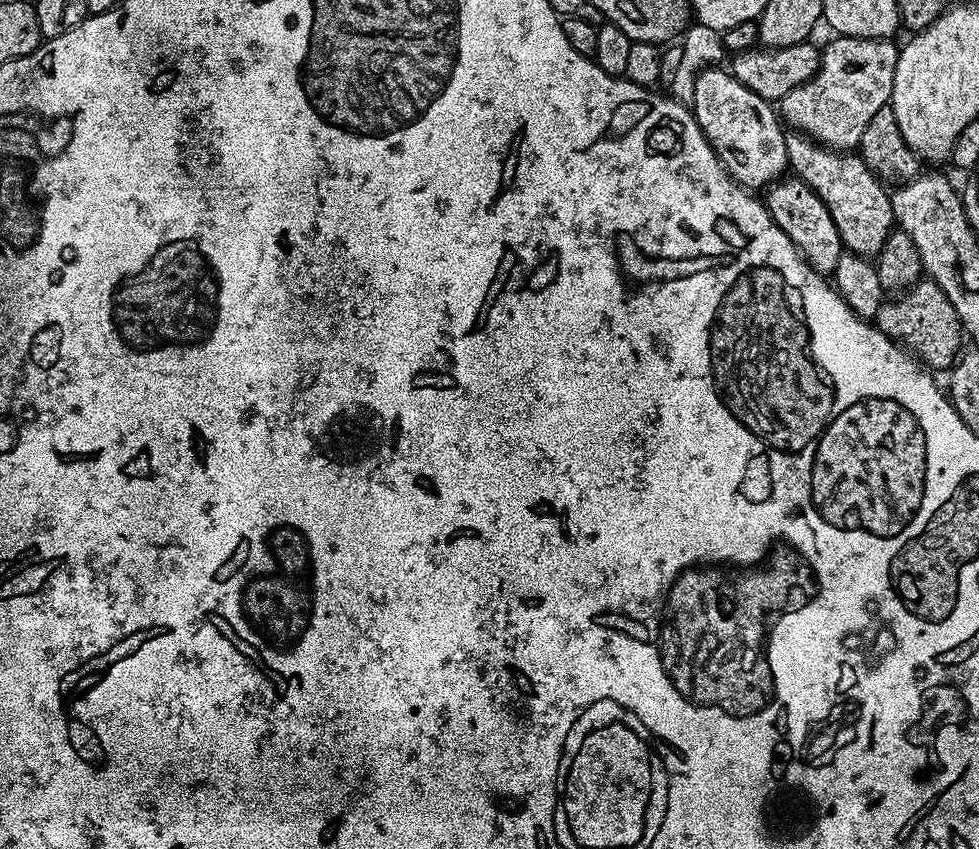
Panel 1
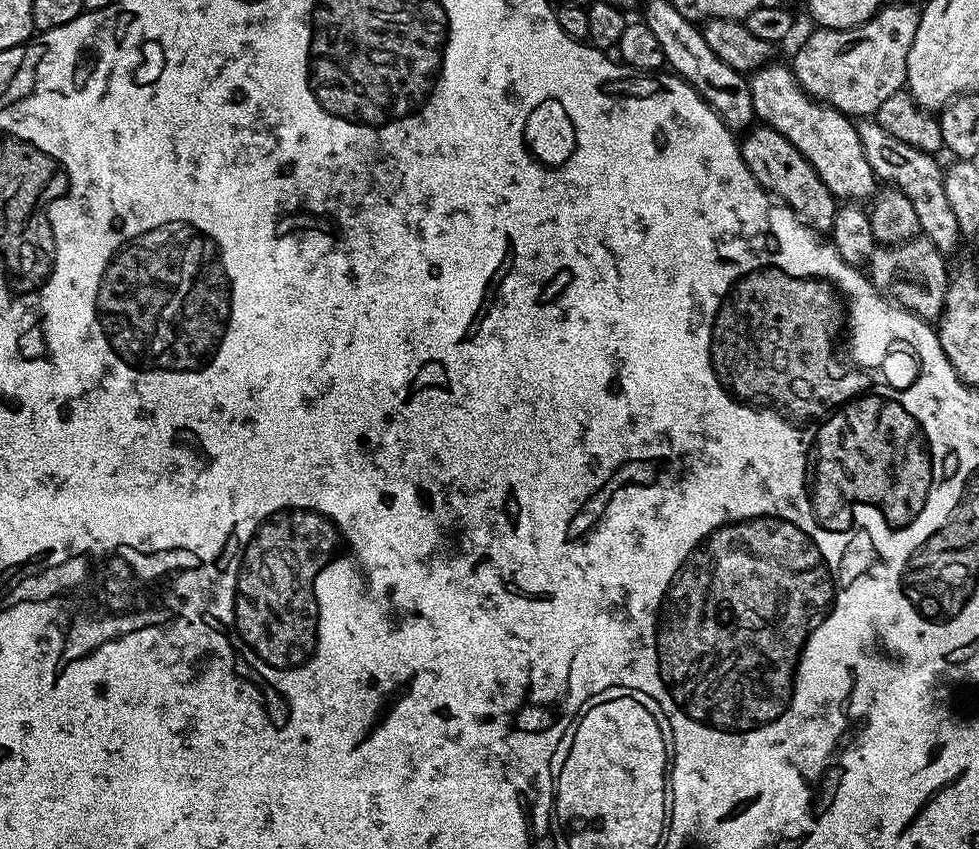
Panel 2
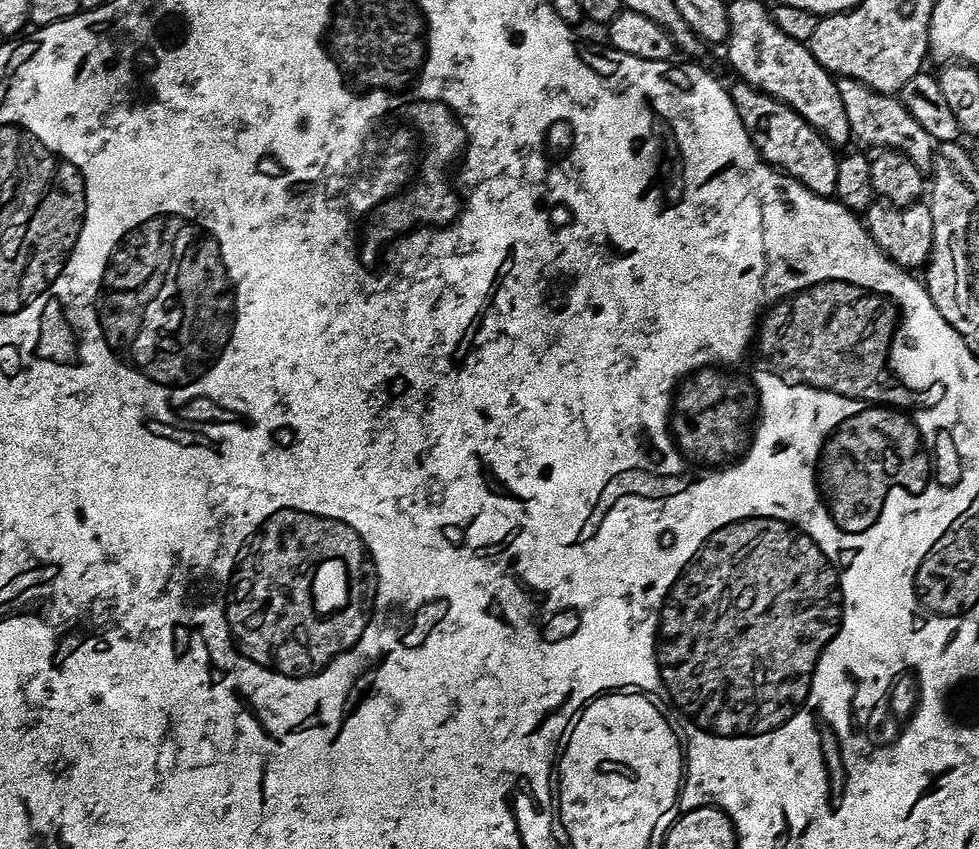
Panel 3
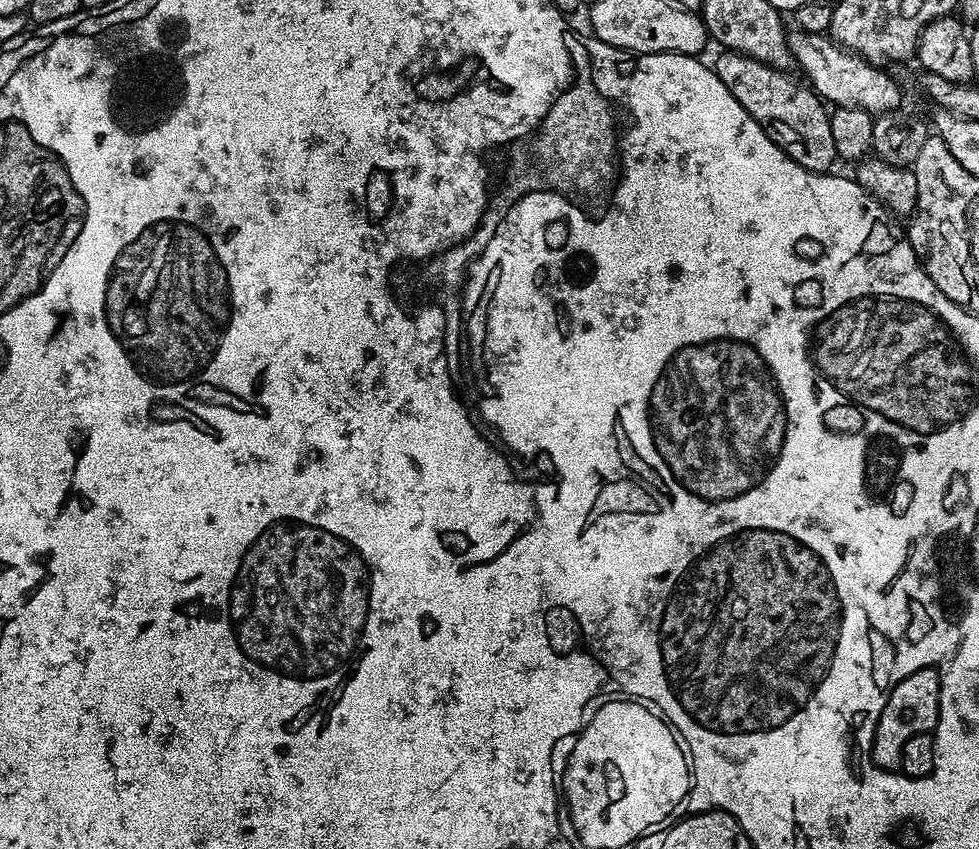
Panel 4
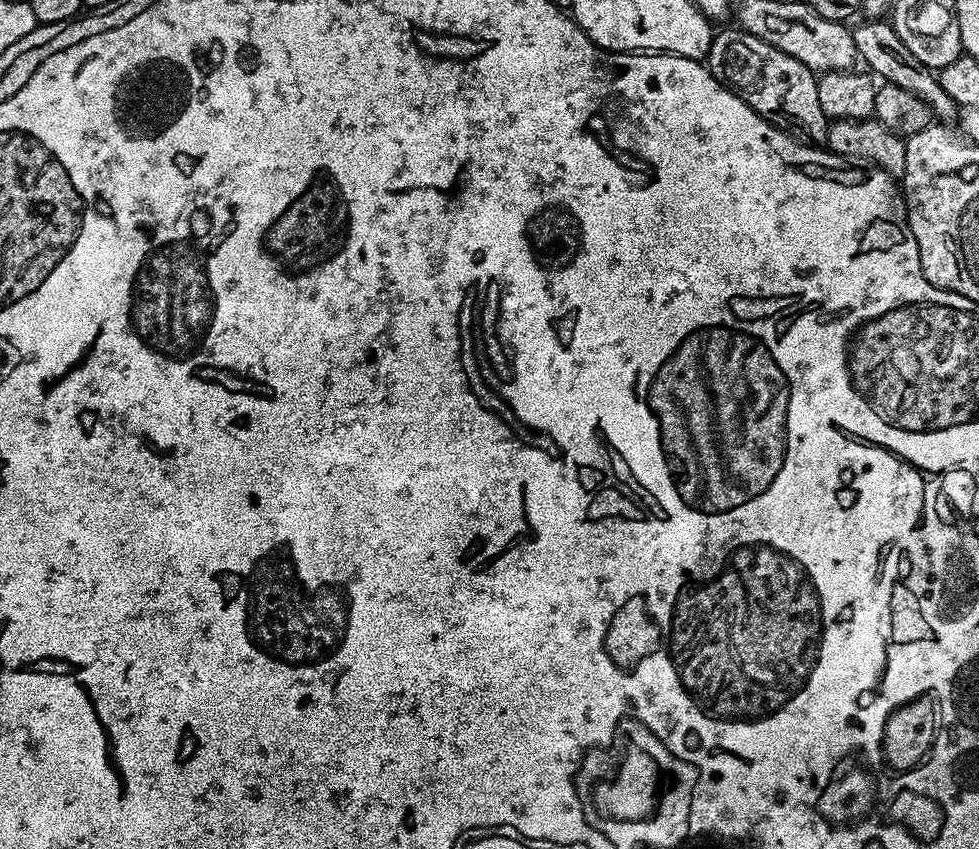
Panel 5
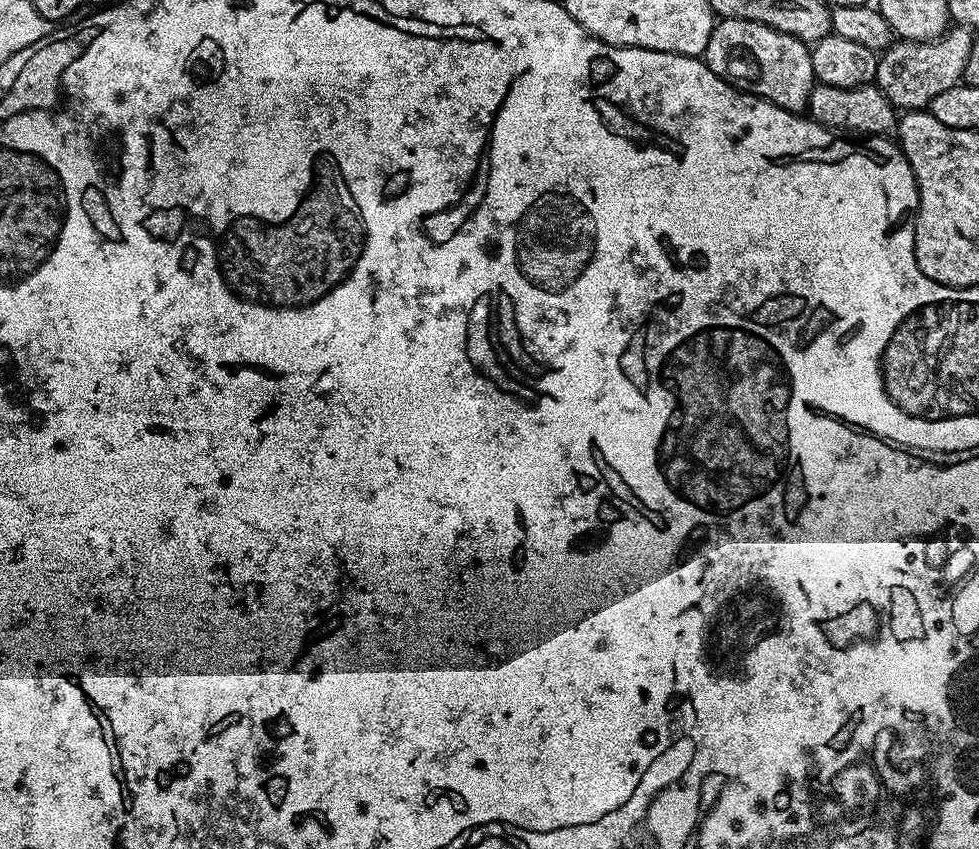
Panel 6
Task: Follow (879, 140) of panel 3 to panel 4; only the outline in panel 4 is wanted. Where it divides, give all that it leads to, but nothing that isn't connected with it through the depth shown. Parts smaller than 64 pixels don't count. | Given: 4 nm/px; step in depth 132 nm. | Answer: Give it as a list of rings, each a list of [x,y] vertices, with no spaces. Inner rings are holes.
[[[799,30],[788,32],[788,49],[792,51],[793,61],[804,71],[803,79],[807,81],[813,92],[820,97],[821,100],[829,105],[841,108],[858,107],[864,108],[866,111],[879,114],[881,112],[891,112],[899,109],[900,104],[900,88],[896,85],[896,80],[891,76],[891,71],[885,70],[883,67],[866,62],[861,56],[856,56],[852,52],[847,52],[845,48],[840,47],[831,36],[827,34],[820,35],[818,33],[806,33]]]

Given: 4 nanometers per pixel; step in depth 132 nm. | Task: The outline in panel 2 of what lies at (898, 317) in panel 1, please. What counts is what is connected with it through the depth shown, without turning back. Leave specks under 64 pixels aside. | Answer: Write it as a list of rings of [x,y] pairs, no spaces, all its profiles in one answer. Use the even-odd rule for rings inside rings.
[[[921,234],[905,244],[877,247],[872,261],[866,265],[866,272],[872,284],[889,300],[907,312],[921,316],[923,320],[936,322],[944,315],[944,299],[950,279],[950,264],[948,268],[944,260],[947,260],[945,253],[940,252],[932,240]]]

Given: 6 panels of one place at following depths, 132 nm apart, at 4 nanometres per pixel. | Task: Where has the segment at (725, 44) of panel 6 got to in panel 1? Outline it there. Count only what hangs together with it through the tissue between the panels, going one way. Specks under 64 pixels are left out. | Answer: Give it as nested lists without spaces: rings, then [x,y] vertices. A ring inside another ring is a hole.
[[[788,174],[767,189],[766,203],[772,221],[782,234],[786,234],[786,238],[790,238],[790,242],[794,242],[805,262],[818,273],[831,274],[846,249],[838,234],[838,226],[834,226],[834,218],[830,218],[830,210],[826,210],[826,202],[822,202],[822,198],[818,198],[818,194],[814,194],[814,190],[810,190],[799,176]]]

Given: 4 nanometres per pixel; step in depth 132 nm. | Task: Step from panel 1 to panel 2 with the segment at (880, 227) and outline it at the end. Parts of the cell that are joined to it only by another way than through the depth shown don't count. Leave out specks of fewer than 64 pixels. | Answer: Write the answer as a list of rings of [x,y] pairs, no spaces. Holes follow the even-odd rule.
[[[772,62],[763,68],[759,68],[756,72],[751,73],[748,80],[748,89],[750,90],[752,105],[756,111],[756,120],[761,125],[778,130],[778,134],[782,134],[782,138],[786,138],[786,142],[793,144],[806,158],[806,162],[810,162],[810,166],[814,166],[814,170],[818,170],[818,176],[822,178],[822,182],[826,182],[826,186],[837,201],[871,201],[878,191],[878,181],[874,170],[870,170],[870,162],[866,158],[862,138],[856,129],[857,121],[846,113],[840,112],[829,104],[824,104],[821,100],[816,100],[808,95],[803,86],[796,81],[796,75],[792,72],[791,67],[787,63],[776,63]]]

